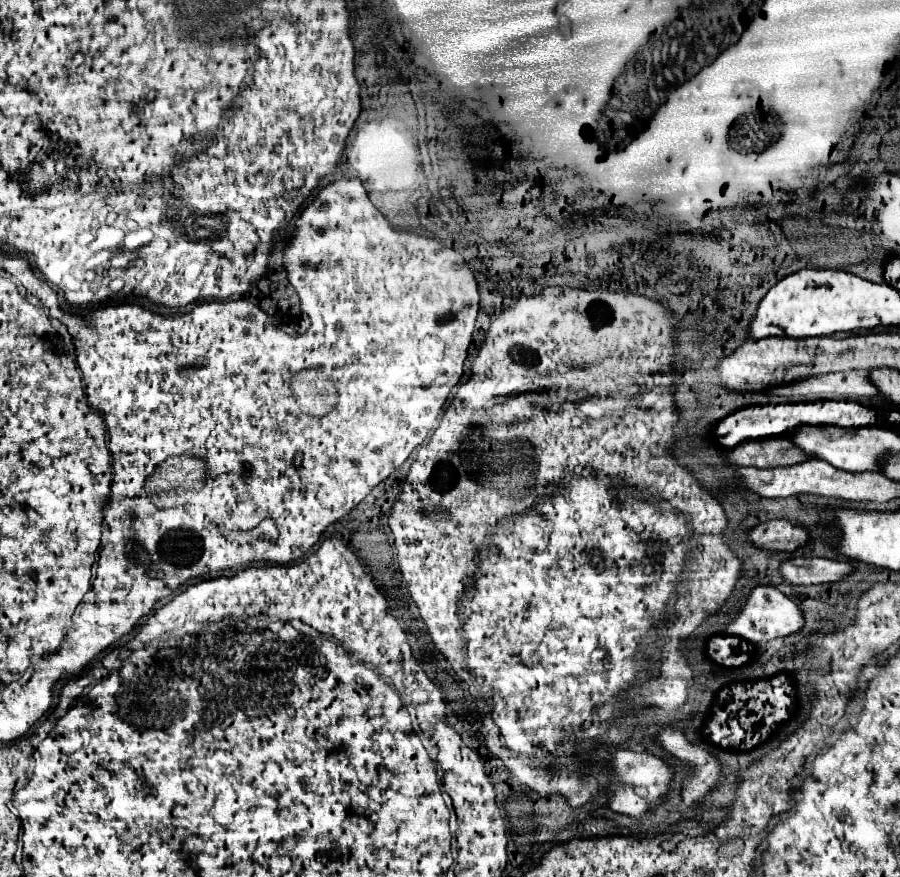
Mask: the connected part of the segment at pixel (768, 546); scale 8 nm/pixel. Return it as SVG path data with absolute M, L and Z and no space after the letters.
M771 520L749 530L749 540L769 552L793 552L807 540L807 532L787 520Z

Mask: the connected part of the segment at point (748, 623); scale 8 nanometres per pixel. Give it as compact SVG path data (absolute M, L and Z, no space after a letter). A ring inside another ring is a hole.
M755 586L749 592L743 608L735 614L733 620L729 620L725 624L725 634L739 636L739 638L755 644L755 642L769 642L779 636L795 634L801 628L803 628L803 614L789 596L781 594L779 590L775 590L771 586Z

